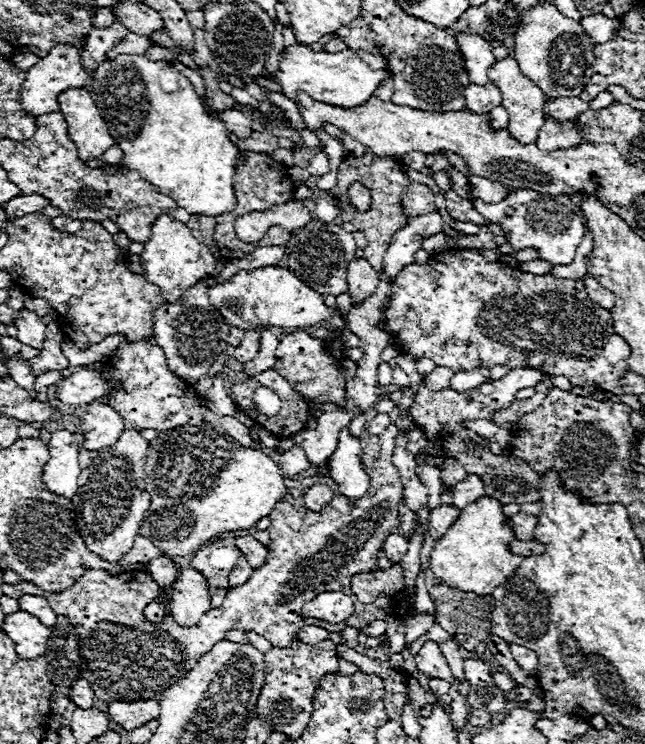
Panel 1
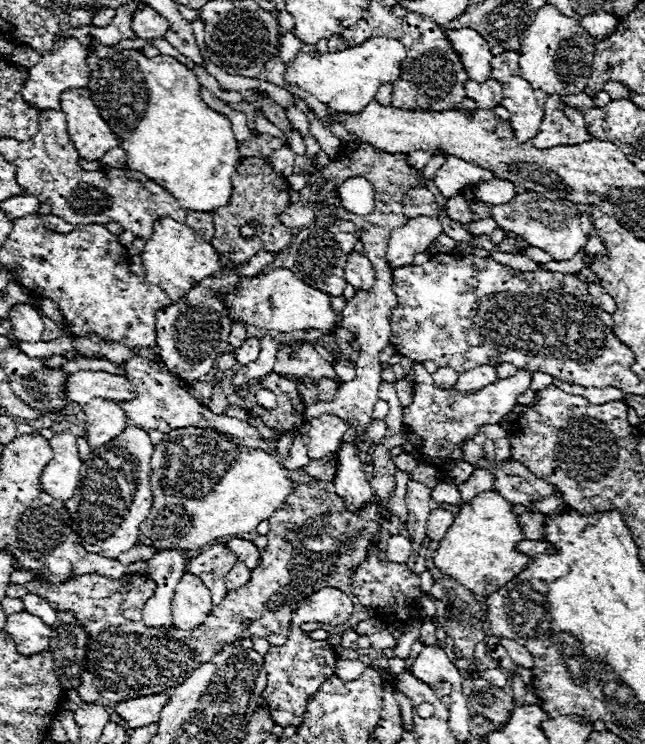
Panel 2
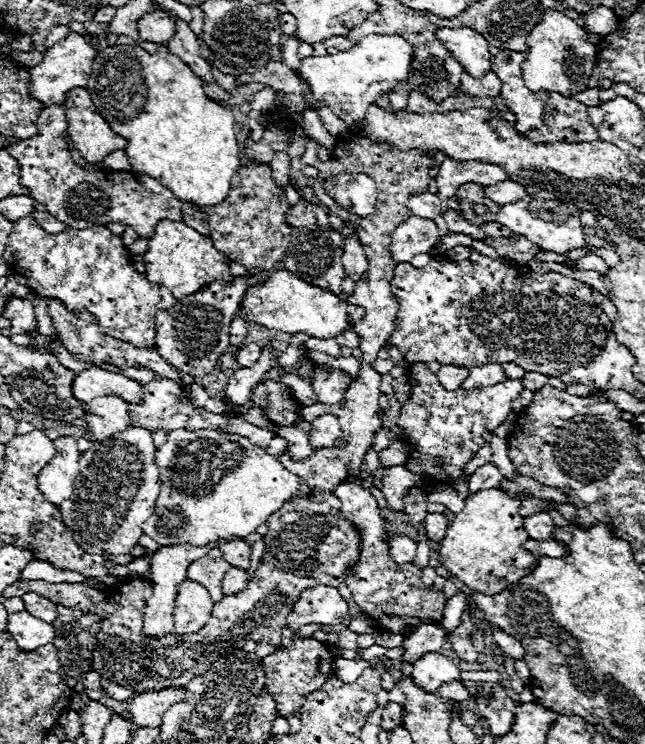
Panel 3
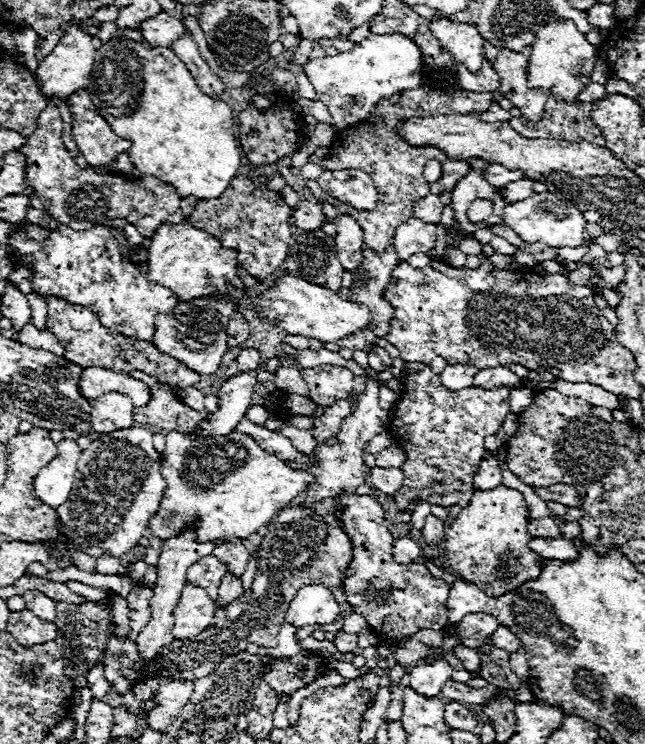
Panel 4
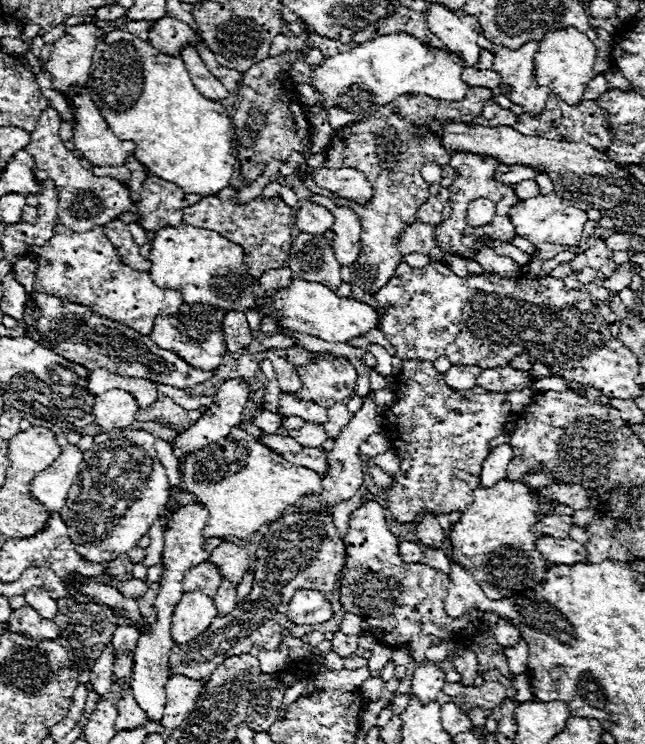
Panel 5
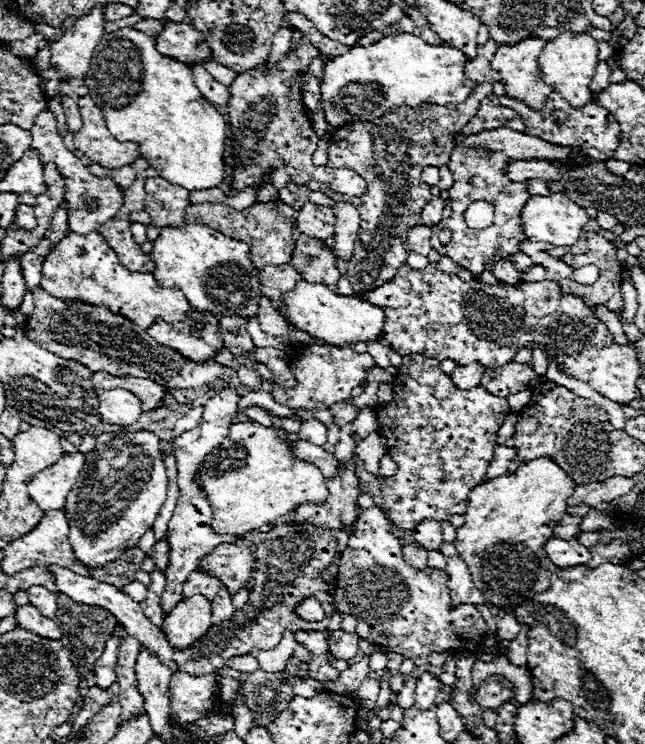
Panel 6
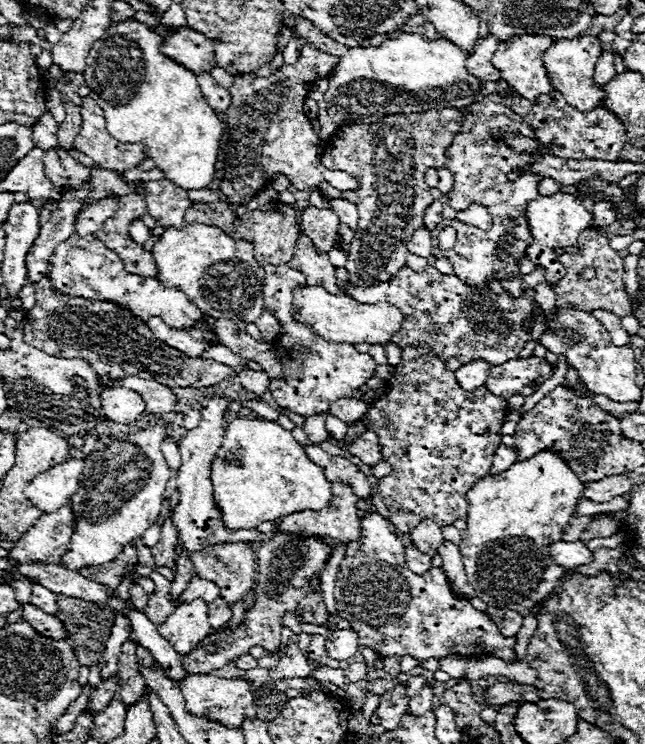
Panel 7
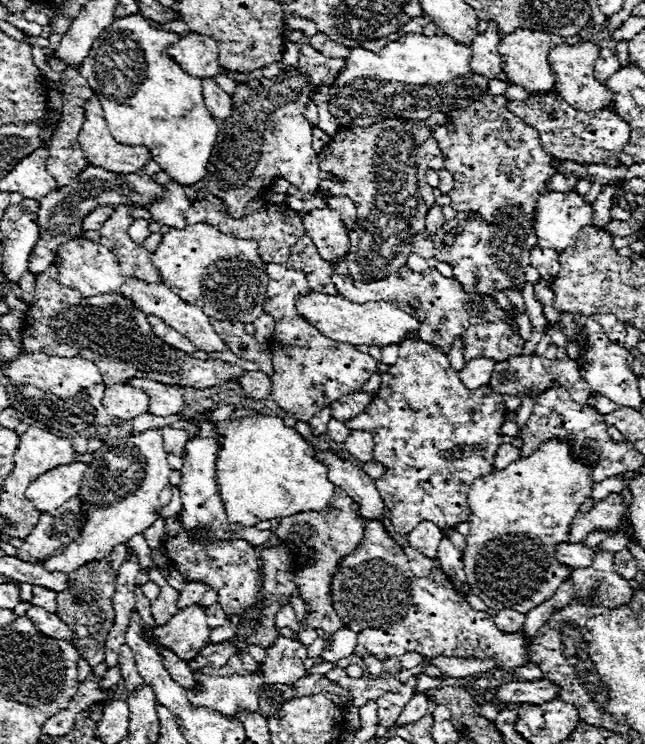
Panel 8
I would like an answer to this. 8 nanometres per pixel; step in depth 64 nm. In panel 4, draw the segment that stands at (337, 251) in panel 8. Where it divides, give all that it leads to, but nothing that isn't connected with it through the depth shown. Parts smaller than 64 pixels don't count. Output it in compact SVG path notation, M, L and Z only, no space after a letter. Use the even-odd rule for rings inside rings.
M300 202L294 210L294 224L306 232L320 230L322 224L328 220L328 216L322 212L322 206L318 202Z

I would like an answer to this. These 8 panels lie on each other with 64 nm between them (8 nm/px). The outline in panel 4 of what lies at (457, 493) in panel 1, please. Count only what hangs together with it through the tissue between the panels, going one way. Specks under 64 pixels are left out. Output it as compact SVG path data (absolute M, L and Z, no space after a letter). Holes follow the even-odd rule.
M503 444L502 448L498 448L490 458L482 460L482 464L476 472L476 488L490 490L490 488L496 488L502 484L500 466L506 462L506 454L508 454L508 448Z

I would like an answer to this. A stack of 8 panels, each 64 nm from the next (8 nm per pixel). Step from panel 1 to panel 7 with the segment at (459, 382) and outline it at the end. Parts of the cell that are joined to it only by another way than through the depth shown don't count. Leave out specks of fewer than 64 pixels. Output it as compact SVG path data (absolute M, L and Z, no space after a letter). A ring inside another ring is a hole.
M514 358L504 364L492 366L486 386L496 396L510 398L514 394L530 396L538 390L538 384L554 374L554 366L544 358Z

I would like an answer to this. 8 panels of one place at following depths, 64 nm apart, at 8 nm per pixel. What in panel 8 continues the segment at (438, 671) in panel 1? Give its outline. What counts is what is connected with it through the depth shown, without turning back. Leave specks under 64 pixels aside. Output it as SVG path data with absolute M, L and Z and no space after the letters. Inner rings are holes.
M414 694L412 700L410 700L410 702L406 704L406 708L402 710L400 718L396 720L394 728L396 728L396 726L406 726L406 724L418 722L422 716L428 714L428 704L430 704L430 702L428 702L426 694Z

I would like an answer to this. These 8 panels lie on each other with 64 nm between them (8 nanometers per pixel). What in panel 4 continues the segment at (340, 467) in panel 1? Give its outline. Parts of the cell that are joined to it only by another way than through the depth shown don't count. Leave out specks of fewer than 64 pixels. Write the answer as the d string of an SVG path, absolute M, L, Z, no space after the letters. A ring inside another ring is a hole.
M340 496L340 504L346 504L344 530L352 542L352 562L344 572L344 594L352 612L366 618L374 634L390 640L406 640L418 634L422 628L450 632L446 618L448 584L442 578L430 574L424 564L398 564L392 556L394 536L386 528L384 510L372 496Z

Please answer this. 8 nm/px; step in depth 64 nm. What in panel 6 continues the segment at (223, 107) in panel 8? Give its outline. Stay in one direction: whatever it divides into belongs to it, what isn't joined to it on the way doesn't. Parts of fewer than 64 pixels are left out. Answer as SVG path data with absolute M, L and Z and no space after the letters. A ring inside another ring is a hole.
M194 64L190 66L192 72L194 72L194 80L196 80L196 86L200 88L202 96L214 104L214 106L226 106L228 100L230 100L230 92L226 86L222 86L220 82L216 82L206 70L202 64Z

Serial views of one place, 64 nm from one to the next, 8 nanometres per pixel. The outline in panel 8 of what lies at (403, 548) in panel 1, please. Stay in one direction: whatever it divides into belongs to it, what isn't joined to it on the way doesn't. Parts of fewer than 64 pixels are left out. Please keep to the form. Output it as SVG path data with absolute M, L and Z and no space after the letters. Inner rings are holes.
M406 546L406 548L404 548L404 554L406 554L408 560L410 560L410 570L412 570L414 576L428 576L428 574L434 570L432 558L422 556L418 550Z

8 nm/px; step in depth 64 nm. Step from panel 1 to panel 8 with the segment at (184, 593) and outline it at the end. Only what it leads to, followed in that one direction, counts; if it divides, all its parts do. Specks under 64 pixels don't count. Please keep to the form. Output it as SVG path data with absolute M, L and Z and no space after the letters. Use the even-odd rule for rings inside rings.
M198 604L178 610L170 624L154 628L156 642L180 656L184 662L190 662L200 654L200 650L208 644L208 634L210 628L206 624L204 608Z

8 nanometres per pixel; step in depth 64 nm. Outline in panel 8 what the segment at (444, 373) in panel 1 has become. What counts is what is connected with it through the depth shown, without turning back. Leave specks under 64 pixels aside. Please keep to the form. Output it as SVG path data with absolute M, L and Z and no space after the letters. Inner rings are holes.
M476 358L466 362L466 366L460 370L460 378L464 380L466 388L480 388L490 382L492 370L494 370L494 360L488 358Z

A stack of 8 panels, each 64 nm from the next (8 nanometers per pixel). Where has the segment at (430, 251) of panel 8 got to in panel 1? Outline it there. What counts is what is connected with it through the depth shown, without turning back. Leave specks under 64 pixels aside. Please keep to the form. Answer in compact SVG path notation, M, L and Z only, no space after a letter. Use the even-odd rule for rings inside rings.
M438 212L408 218L408 224L404 228L396 230L392 236L392 242L384 256L384 274L388 274L390 280L394 280L396 272L400 272L400 268L414 262L414 254L416 254L416 250L422 248L422 242L426 238L442 232L442 226L444 226L444 222Z

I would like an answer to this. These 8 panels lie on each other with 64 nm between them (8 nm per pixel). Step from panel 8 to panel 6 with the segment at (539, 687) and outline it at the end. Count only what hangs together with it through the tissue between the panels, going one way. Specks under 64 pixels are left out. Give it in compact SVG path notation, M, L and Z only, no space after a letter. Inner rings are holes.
M490 682L490 684L484 684L484 686L480 686L480 688L476 690L474 700L476 700L480 706L484 706L484 708L496 710L496 708L500 708L502 704L510 702L512 696L514 696L514 690L512 690L512 688L500 684L500 682Z

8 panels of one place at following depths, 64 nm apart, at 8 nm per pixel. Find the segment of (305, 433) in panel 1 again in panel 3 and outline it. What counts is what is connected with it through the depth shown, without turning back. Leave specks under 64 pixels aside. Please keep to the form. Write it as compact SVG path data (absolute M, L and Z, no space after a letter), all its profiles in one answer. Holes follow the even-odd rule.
M324 414L312 422L312 430L308 432L308 438L310 444L318 450L318 448L332 448L334 442L340 438L340 434L342 428L338 418L334 414Z

